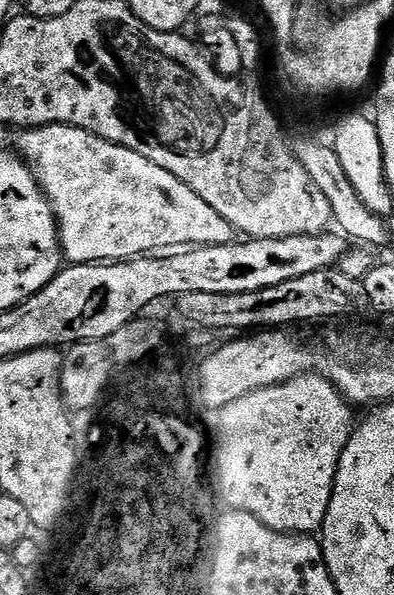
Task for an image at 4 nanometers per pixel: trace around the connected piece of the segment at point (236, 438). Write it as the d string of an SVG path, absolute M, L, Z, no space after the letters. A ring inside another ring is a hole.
M315 374L294 376L281 384L274 384L269 388L259 388L245 396L239 396L237 400L230 402L225 408L221 408L215 413L216 421L212 424L212 432L210 428L210 480L214 485L215 495L217 492L228 503L225 505L229 509L254 514L254 518L258 518L263 524L279 532L291 532L293 534L315 533L322 526L326 510L330 504L340 454L344 447L348 445L348 439L351 438L354 431L352 412L354 412L353 405L344 399L343 394L325 376Z

